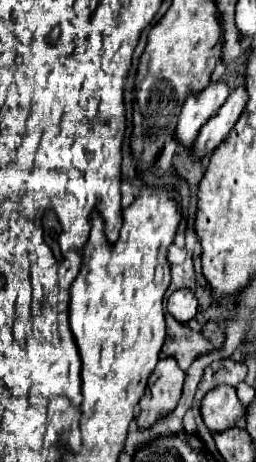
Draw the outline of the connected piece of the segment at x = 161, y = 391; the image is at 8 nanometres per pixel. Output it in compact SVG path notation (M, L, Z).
M160 359L146 383L146 393L140 399L138 425L148 427L172 411L180 399L182 383L184 371L178 367L178 363L174 363L174 359Z

